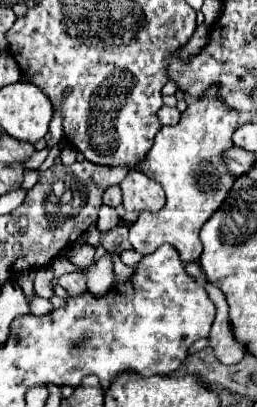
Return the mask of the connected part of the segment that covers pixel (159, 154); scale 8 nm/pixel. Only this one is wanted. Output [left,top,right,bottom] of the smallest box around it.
[129,85,239,263]

